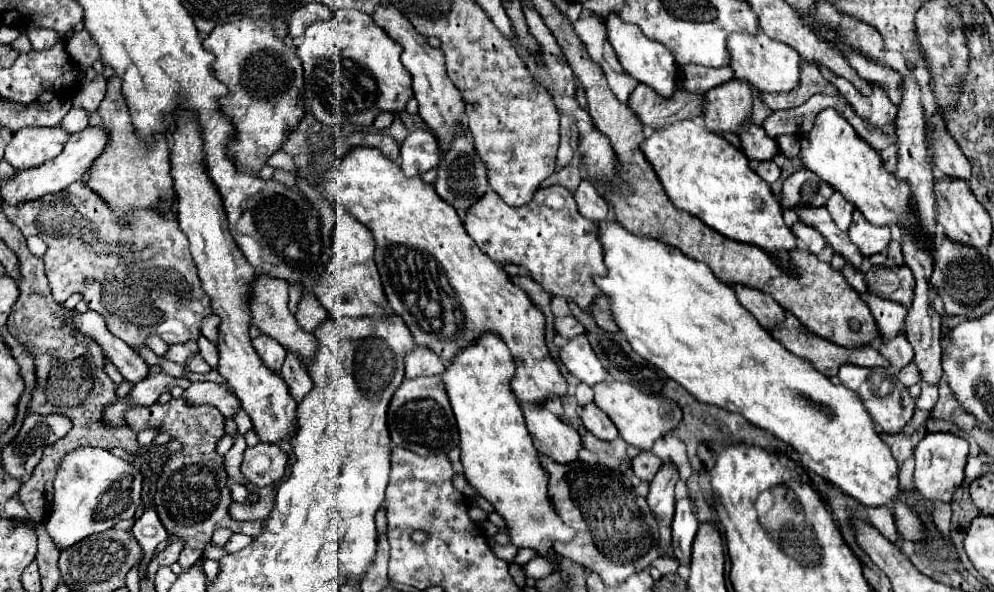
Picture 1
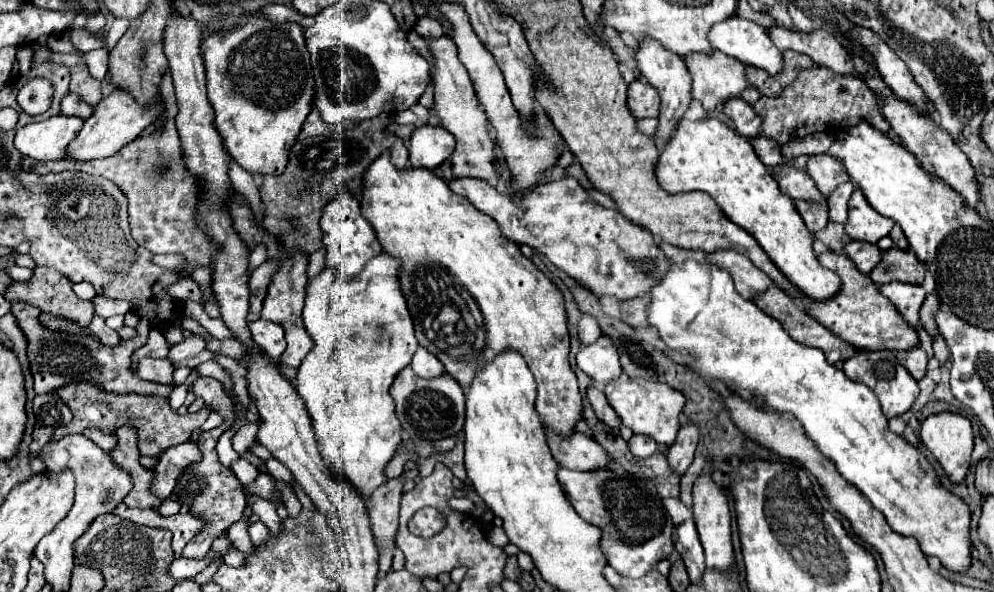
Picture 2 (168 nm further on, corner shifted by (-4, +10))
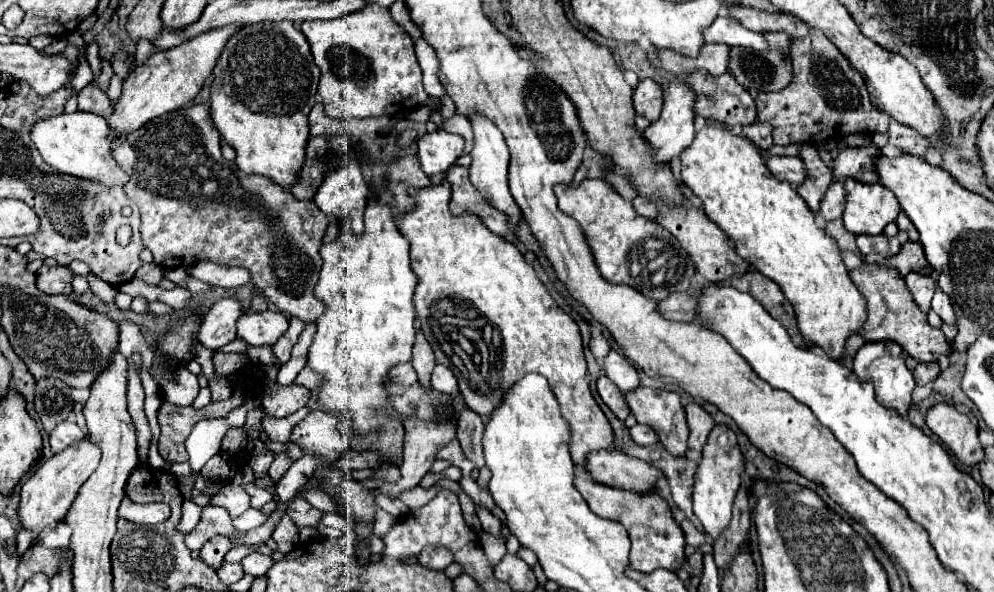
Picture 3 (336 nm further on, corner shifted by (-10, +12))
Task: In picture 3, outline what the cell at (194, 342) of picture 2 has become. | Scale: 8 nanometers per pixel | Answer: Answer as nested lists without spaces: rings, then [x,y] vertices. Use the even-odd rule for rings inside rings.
[[[223,298],[215,302],[215,306],[207,312],[207,316],[201,322],[201,328],[197,332],[199,342],[205,348],[217,350],[235,340],[237,338],[235,322],[241,314],[243,314],[241,304],[235,298]]]

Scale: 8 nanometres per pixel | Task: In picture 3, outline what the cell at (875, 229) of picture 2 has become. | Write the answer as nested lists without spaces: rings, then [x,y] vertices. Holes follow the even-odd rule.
[[[845,180],[845,192],[843,222],[851,234],[879,236],[901,212],[895,196],[879,182],[863,184],[857,180]]]

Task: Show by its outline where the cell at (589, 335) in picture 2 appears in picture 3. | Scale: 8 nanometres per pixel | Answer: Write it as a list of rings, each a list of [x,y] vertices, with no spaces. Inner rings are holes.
[[[595,332],[595,334],[591,336],[589,350],[591,350],[591,352],[593,352],[593,356],[601,362],[601,360],[607,356],[607,352],[611,350],[611,346],[609,346],[609,340],[607,340],[601,332]]]

